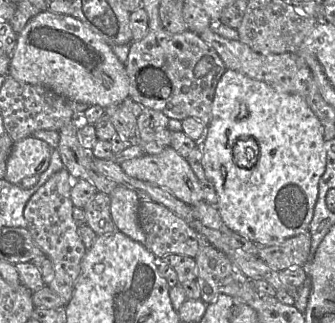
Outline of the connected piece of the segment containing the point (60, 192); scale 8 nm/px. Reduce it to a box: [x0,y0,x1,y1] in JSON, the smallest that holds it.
[24,167,87,307]

